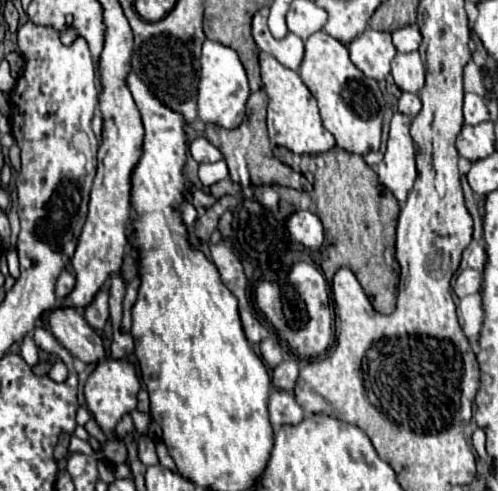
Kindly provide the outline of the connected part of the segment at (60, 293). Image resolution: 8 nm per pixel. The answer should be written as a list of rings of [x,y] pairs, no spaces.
[[[64,270],[56,280],[56,298],[62,300],[72,288],[74,288],[74,276],[68,270]]]

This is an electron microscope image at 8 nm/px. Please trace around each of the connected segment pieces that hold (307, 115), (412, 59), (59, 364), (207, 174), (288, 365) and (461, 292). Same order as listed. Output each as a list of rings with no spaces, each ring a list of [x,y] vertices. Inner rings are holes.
[[[260,52],[260,73],[263,89],[269,98],[266,124],[271,143],[284,146],[294,154],[324,154],[334,148],[334,136],[322,126],[316,100],[298,72],[282,66],[274,56]]]
[[[398,52],[392,62],[392,76],[400,90],[418,92],[424,86],[424,76],[426,76],[420,54],[418,52],[408,52],[408,54]]]
[[[56,360],[54,366],[52,366],[52,370],[48,372],[48,376],[50,376],[54,382],[64,382],[66,376],[68,376],[68,368],[66,368],[66,364],[64,364],[62,360]]]
[[[224,160],[214,162],[214,164],[200,164],[198,176],[200,176],[200,182],[202,182],[206,188],[210,188],[212,184],[228,178],[228,166],[226,166]]]
[[[284,360],[280,366],[274,368],[272,372],[272,384],[280,390],[292,390],[296,380],[298,380],[298,374],[300,374],[300,368],[298,368],[298,362],[296,360]]]
[[[472,268],[462,270],[456,278],[456,284],[454,284],[454,292],[458,298],[464,298],[468,294],[476,294],[476,292],[480,292],[480,288],[482,288],[482,274]]]

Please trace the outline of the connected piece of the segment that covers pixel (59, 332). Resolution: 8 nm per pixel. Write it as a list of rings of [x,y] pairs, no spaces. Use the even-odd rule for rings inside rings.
[[[74,308],[54,310],[48,318],[50,330],[56,340],[76,358],[86,364],[98,364],[106,358],[102,338],[88,326],[80,312]]]

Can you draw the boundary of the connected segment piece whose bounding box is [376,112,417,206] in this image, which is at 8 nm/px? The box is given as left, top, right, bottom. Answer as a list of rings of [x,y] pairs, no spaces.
[[[396,112],[390,122],[388,148],[384,153],[384,159],[376,168],[376,174],[380,184],[392,190],[392,194],[398,198],[402,206],[417,177],[414,142],[410,136],[410,118],[402,112]]]

